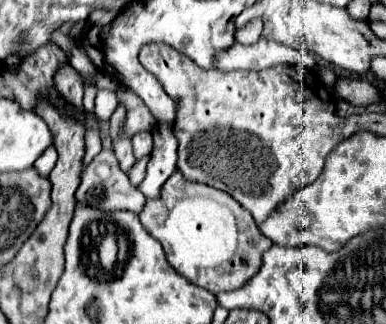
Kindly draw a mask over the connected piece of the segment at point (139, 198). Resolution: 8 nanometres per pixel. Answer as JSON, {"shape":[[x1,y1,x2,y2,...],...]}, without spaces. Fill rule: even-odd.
{"shape":[[101,150,93,162,83,170,81,176,81,186,77,190,77,200,85,206,91,208,99,208,99,210,107,210,107,212,115,212,115,210,131,210,135,214,139,214,147,202,147,198,143,196,141,190,137,190,135,186,131,186,129,178,125,172,121,172,119,162,113,154,113,150],[105,192,105,198,103,198]]}

